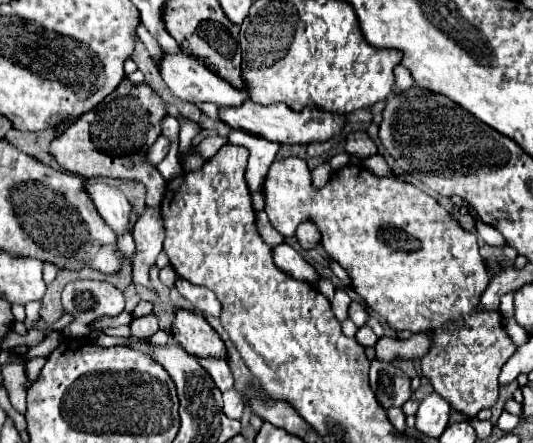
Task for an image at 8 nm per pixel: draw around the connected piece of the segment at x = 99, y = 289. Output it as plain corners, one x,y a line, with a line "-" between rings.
78,279
68,283
62,293
64,311
74,315
74,323
64,329
66,337
82,339
88,335
88,323
100,317
116,317
124,311
124,295
106,281

